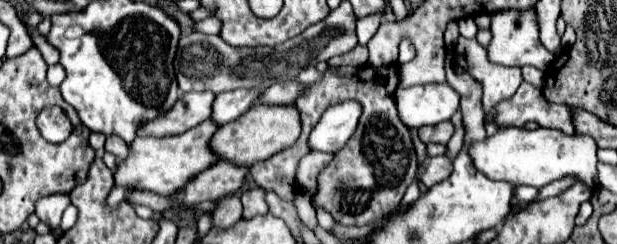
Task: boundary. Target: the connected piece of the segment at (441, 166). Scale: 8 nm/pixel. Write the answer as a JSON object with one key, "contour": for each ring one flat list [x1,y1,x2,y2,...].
{"contour":[[435,156,435,158,427,160,425,172,421,174,421,182,427,188,431,188,431,186,447,180,451,172,453,172,453,162,447,156]]}

